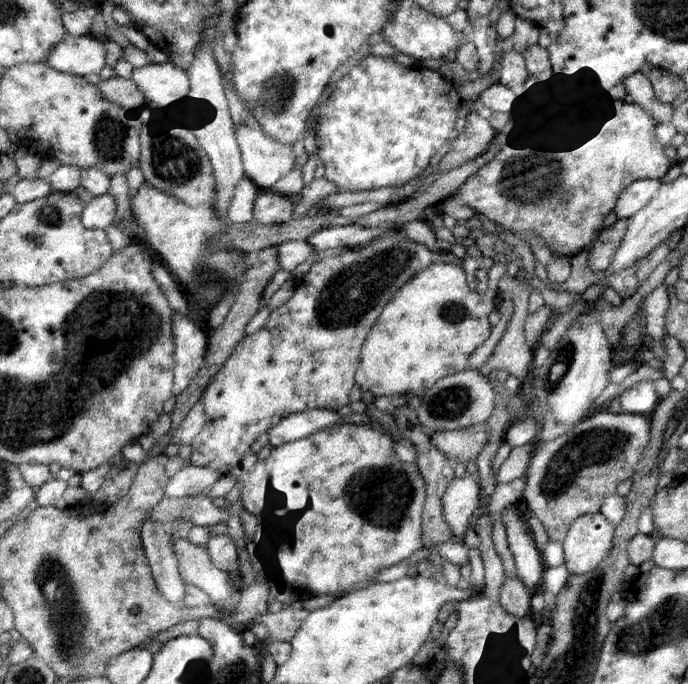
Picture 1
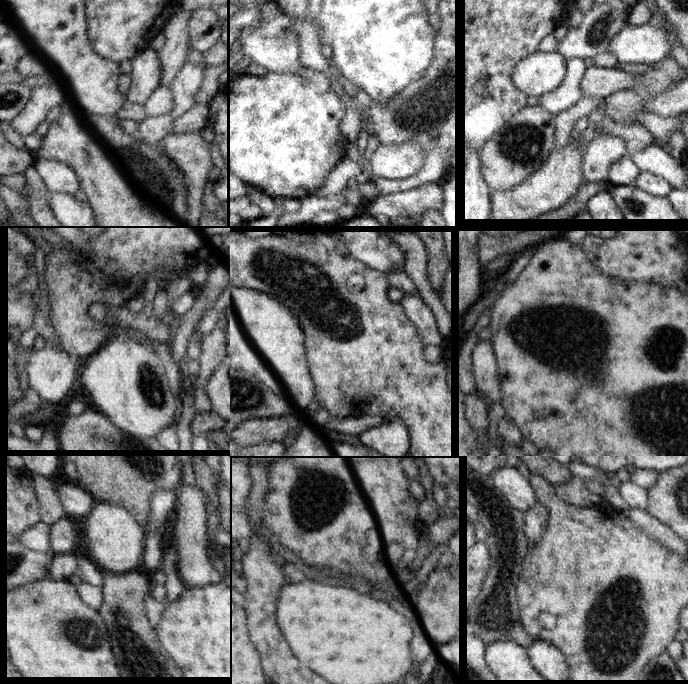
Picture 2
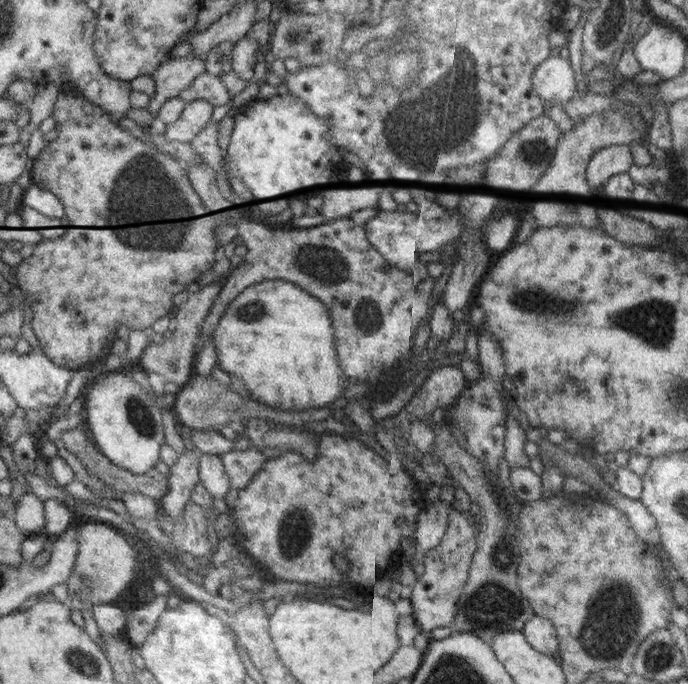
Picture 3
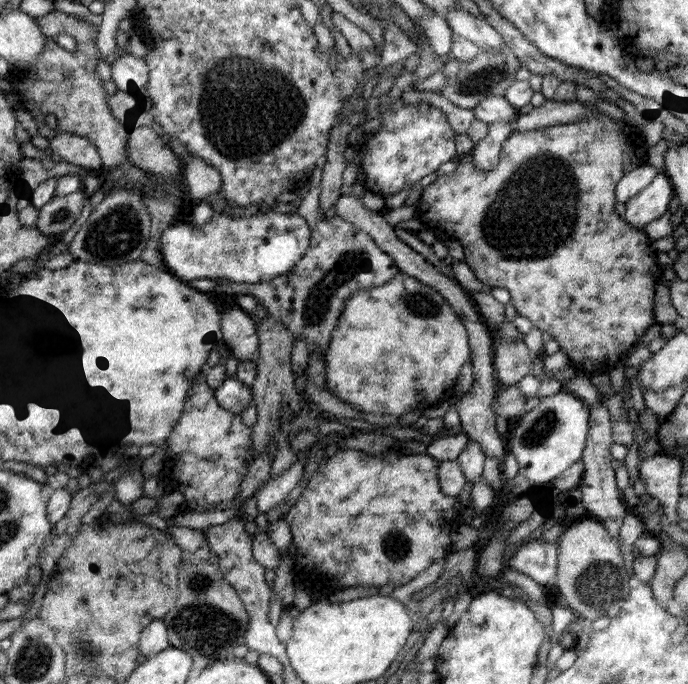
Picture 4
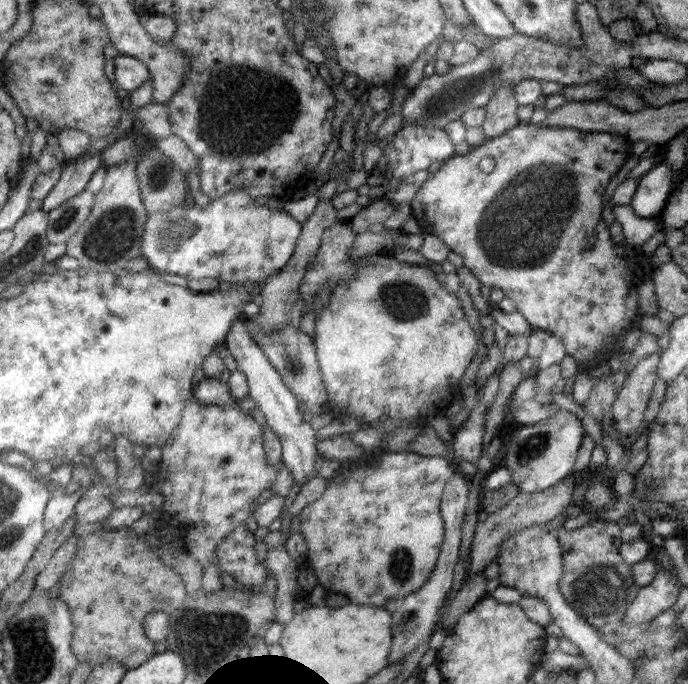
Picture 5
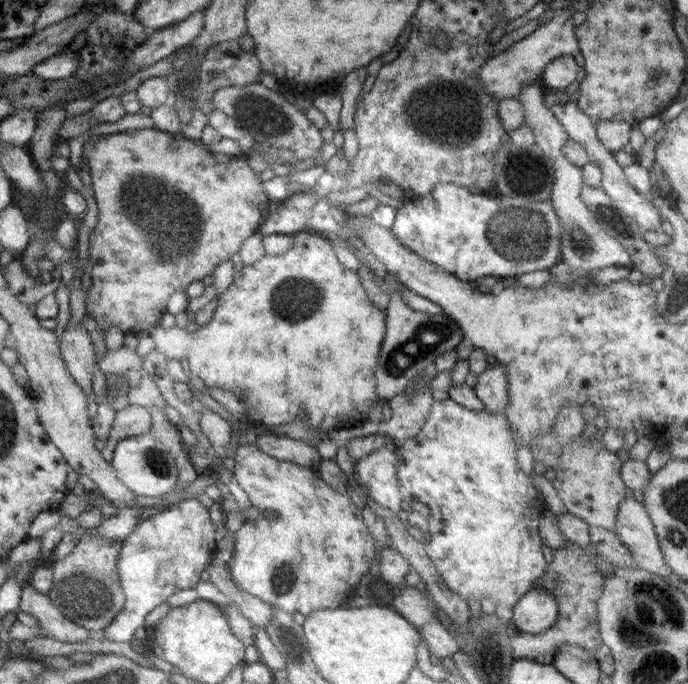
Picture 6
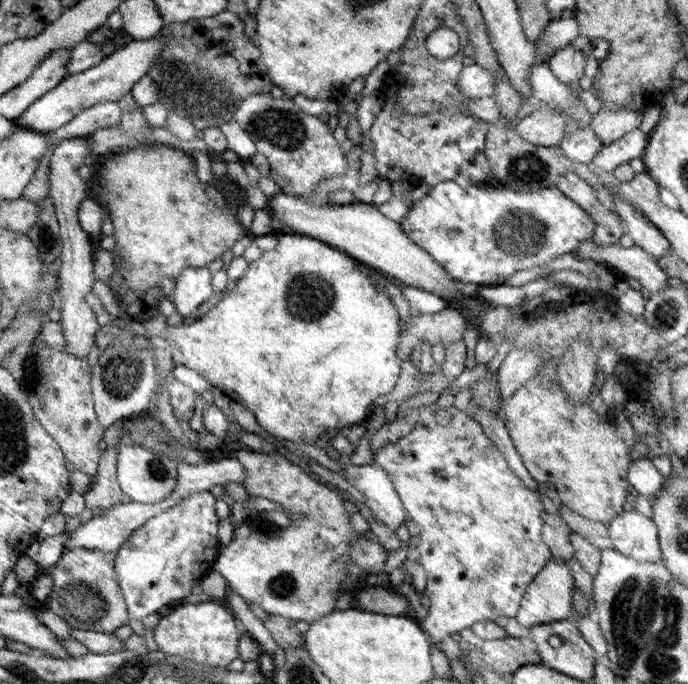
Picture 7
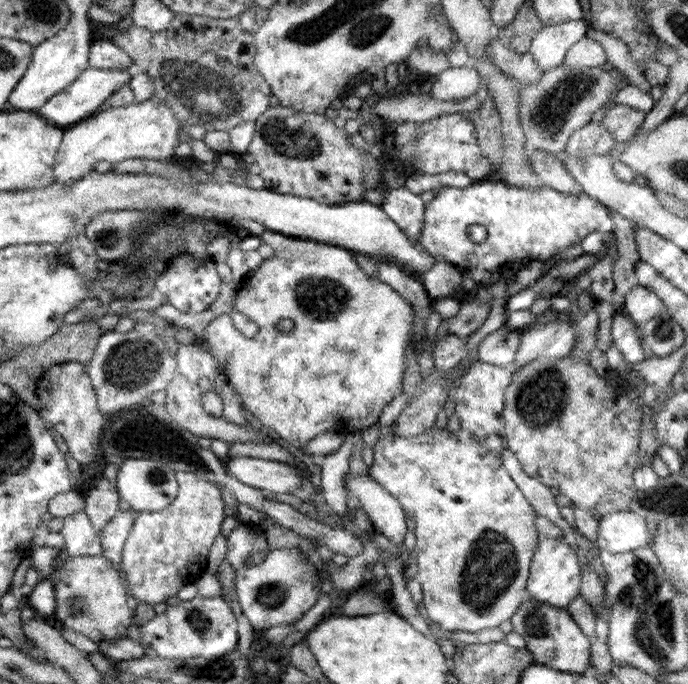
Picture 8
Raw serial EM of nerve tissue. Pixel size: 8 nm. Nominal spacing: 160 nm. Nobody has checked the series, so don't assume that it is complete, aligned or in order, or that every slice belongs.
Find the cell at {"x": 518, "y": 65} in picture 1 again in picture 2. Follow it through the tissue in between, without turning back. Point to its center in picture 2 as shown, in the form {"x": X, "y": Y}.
{"x": 173, "y": 54}

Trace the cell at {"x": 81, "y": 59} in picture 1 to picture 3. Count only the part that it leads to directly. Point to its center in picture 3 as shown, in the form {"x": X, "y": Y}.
{"x": 663, "y": 49}

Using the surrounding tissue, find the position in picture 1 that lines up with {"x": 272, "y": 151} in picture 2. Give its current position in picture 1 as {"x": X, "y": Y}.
{"x": 401, "y": 147}

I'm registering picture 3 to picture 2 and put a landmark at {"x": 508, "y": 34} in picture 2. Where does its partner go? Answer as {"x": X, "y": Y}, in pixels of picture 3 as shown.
{"x": 507, "y": 39}

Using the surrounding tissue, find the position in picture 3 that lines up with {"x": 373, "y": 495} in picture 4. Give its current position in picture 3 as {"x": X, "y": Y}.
{"x": 313, "y": 500}

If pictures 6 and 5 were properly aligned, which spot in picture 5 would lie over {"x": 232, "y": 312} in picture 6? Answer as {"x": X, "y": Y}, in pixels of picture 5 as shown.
{"x": 455, "y": 312}

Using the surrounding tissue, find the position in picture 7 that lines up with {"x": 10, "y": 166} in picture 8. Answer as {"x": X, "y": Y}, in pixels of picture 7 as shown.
{"x": 10, "y": 166}

